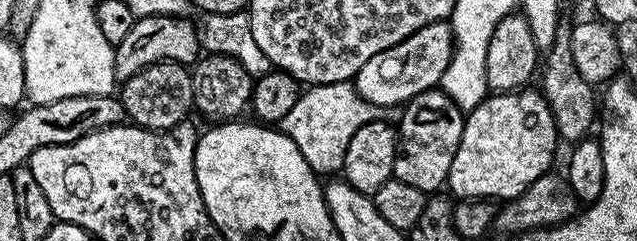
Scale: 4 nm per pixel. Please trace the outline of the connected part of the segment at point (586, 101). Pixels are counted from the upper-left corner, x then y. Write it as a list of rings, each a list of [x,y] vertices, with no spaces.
[[[560,28],[554,43],[543,54],[542,72],[539,74],[538,81],[544,84],[542,92],[554,115],[559,140],[572,141],[571,143],[585,140],[591,134],[588,132],[591,131],[592,124],[594,129],[598,121],[598,93],[590,82],[582,79],[582,75],[578,75],[578,67],[574,67],[571,28]]]

